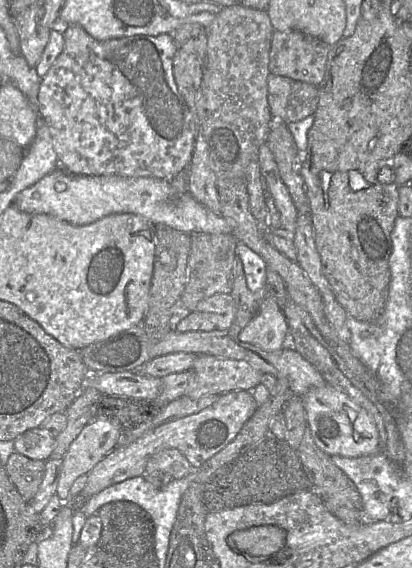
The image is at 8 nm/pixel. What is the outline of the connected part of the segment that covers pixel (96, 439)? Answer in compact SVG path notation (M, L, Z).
M93 417L84 426L79 435L72 441L62 459L56 494L65 504L69 500L69 492L73 482L79 476L88 474L99 461L115 449L120 442L121 435L121 429L114 422L102 417Z

